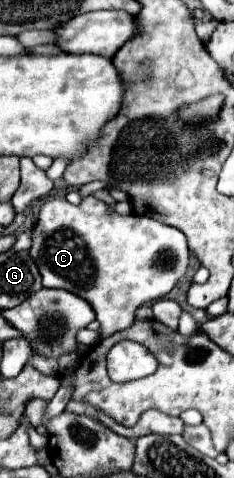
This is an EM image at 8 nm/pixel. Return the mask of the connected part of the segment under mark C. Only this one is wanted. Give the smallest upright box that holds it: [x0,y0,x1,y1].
[30,196,190,340]

